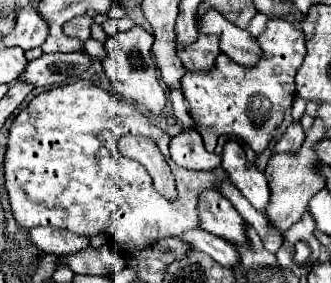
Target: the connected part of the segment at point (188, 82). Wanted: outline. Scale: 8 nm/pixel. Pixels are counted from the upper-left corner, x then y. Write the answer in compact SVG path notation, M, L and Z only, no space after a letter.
M268 20L266 32L258 38L258 42L264 56L252 68L244 68L226 54L220 54L212 70L186 72L180 80L194 128L202 134L204 146L210 152L214 152L222 134L240 136L256 154L264 152L272 140L272 132L284 118L286 106L290 108L294 102L294 76L306 54L304 34L290 22Z

